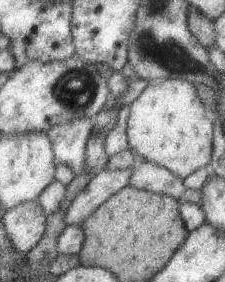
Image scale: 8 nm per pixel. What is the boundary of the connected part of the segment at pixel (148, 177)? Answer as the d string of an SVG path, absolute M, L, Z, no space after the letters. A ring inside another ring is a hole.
M139 160L134 168L130 185L156 193L175 196L184 202L204 202L204 190L191 190L186 182L169 168L152 161Z

